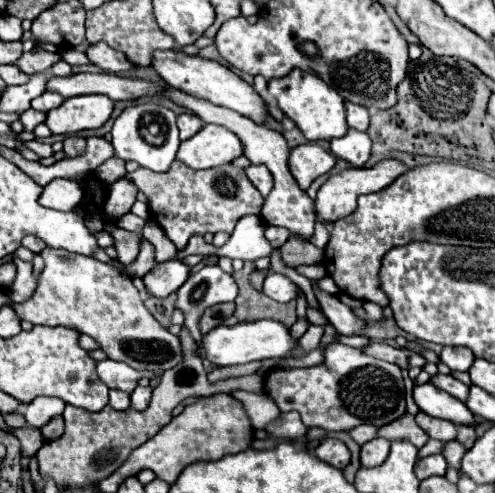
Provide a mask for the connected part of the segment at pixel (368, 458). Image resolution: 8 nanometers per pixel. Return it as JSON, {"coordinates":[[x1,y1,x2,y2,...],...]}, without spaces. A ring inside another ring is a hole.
{"coordinates":[[372,438,368,444,362,444,360,462,362,462,362,466,368,466,368,468,378,466,378,464,384,462,388,452,390,452,390,440]]}

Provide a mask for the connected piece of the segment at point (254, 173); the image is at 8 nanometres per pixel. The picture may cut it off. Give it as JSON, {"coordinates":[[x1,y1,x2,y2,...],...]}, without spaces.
{"coordinates":[[250,164,244,168,246,176,252,180,252,184,260,190,260,194,266,198,272,190,272,180,270,180,270,172,266,166,258,166,258,164]]}

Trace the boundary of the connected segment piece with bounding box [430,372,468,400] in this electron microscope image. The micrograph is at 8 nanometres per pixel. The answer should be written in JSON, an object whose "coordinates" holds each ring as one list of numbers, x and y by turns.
{"coordinates":[[434,374,432,378,430,378,430,384,436,384,436,388,440,388,440,390,444,390,444,392,448,392,448,394,452,394,454,398,458,398,458,400,466,400,466,396,468,396,468,386,464,384,464,382,460,382,460,380,456,380,454,376,450,376,450,374]]}

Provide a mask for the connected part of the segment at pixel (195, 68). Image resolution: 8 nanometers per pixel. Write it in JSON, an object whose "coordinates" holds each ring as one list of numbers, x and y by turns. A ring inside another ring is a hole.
{"coordinates":[[164,50,164,52,154,52,152,66,156,68,156,72,162,76,162,80,168,86,172,86,176,90,184,90,186,94,190,94,194,98,202,98,216,106,230,108,242,116,248,116,256,124,266,124,266,120,270,118,264,98,248,82,244,82,238,74,234,74,230,68,226,68,220,62,206,60,200,56,188,56,188,54,174,52,174,50]]}

